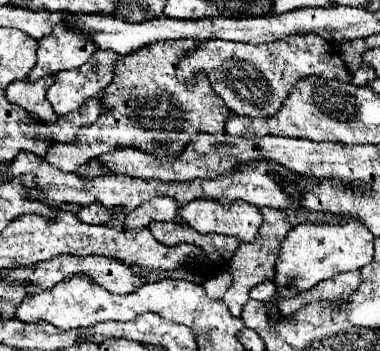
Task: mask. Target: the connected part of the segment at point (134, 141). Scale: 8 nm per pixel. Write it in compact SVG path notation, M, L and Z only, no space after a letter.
M191 39L157 41L117 57L113 63L113 79L101 95L105 111L93 125L77 131L73 145L95 145L95 157L117 147L133 147L145 153L155 153L157 157L179 157L189 145L191 133L211 133L221 137L225 123L233 113L225 107L223 99L215 95L207 75L197 73L191 83L181 83L175 77L179 61L197 45L199 43Z

